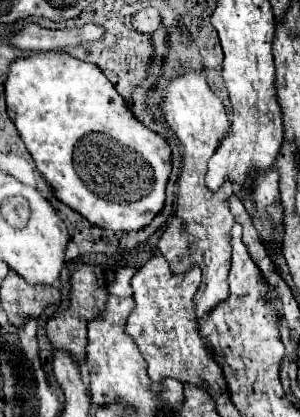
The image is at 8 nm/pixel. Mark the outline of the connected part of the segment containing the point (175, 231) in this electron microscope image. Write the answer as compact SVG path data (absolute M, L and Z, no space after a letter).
M184 66L176 76L162 88L160 110L164 122L174 132L182 146L184 166L178 178L178 208L170 218L160 242L160 254L170 262L174 274L186 272L192 264L202 268L202 284L198 290L198 316L210 312L212 306L228 296L228 270L230 270L230 228L234 216L228 210L227 199L234 194L233 185L226 181L217 191L208 190L204 184L206 164L216 152L218 142L230 130L228 114L222 100L210 90L202 70Z

